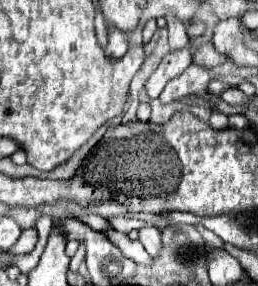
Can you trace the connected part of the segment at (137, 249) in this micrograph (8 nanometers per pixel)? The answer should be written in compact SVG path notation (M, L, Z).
M109 229L106 235L109 240L121 250L125 257L139 264L150 265L152 258L146 252L140 241L130 240L126 234L117 232L113 229Z

